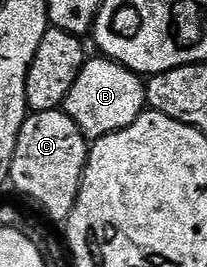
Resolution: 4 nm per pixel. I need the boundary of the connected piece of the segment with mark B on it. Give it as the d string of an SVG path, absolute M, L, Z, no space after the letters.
M101 55L87 60L80 75L76 75L76 83L72 83L72 91L68 91L64 102L64 112L91 142L136 123L146 108L146 81L120 62Z

